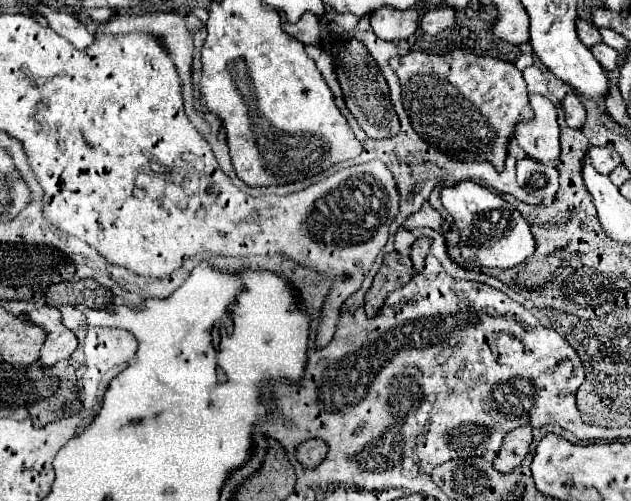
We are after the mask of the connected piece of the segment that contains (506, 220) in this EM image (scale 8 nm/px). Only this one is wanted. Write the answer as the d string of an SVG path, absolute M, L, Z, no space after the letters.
M461 181L459 185L443 187L441 203L445 211L453 217L453 225L459 231L461 241L457 243L457 249L461 251L461 259L465 263L477 267L509 269L519 265L525 257L535 251L535 239L529 231L527 221L513 205L503 201L499 195L491 193L487 187L475 181Z

